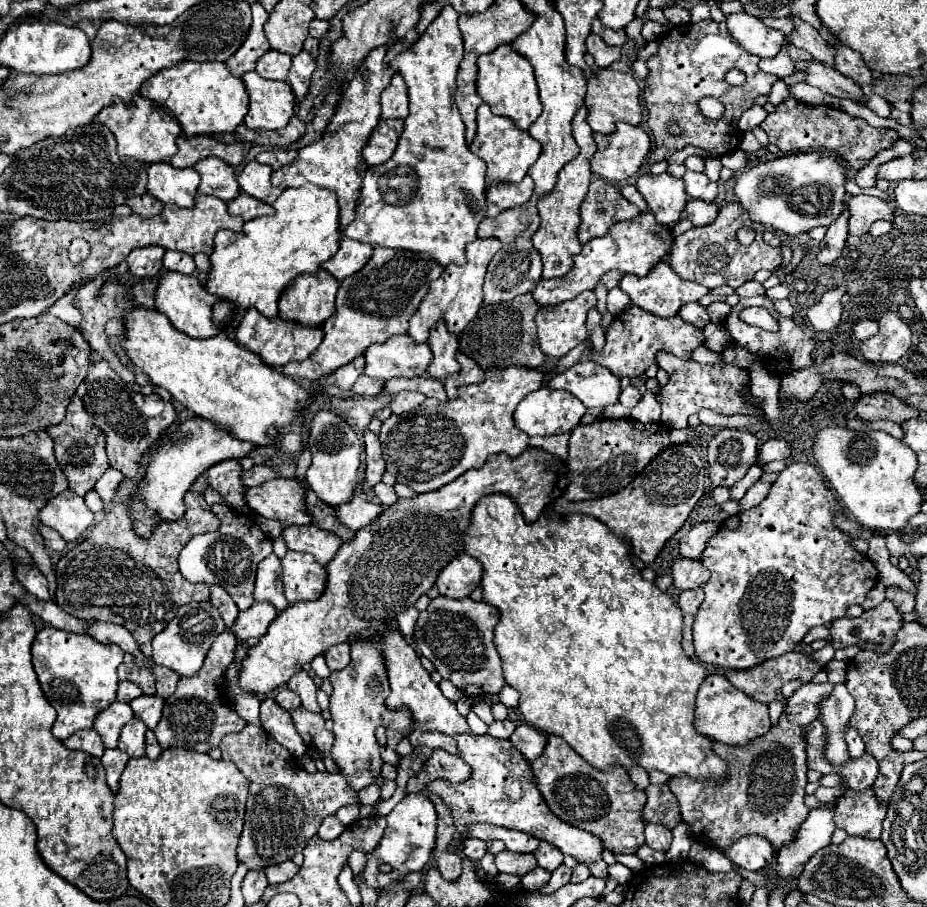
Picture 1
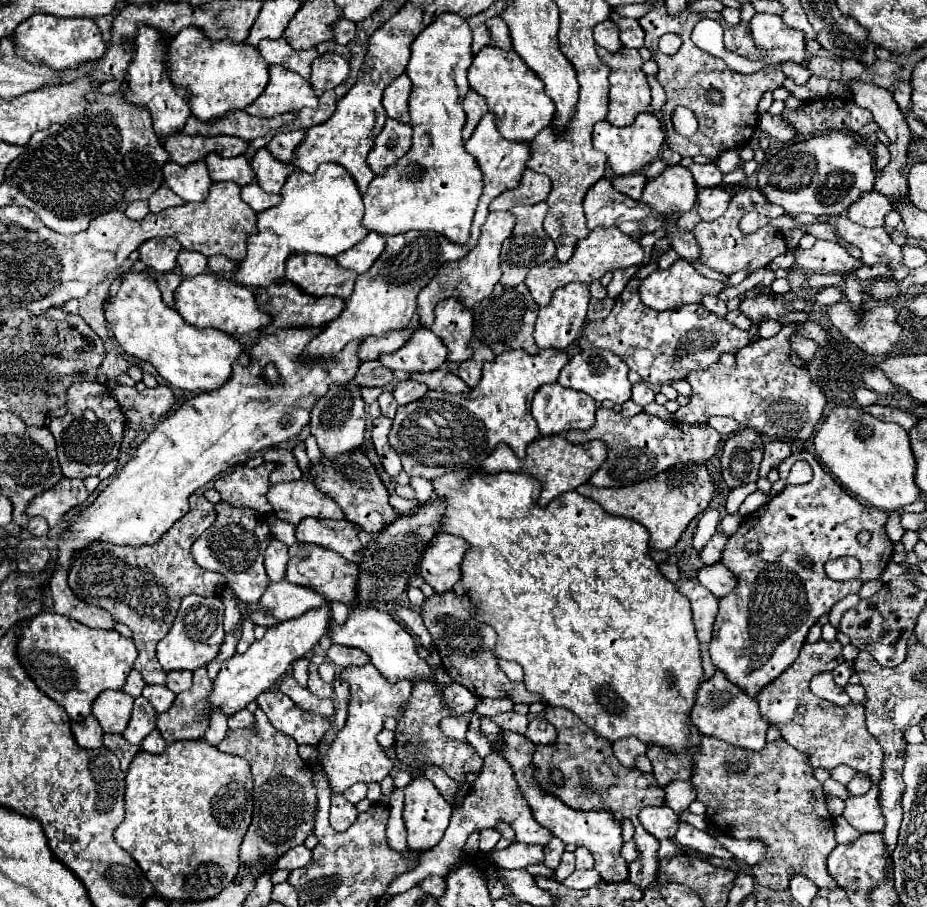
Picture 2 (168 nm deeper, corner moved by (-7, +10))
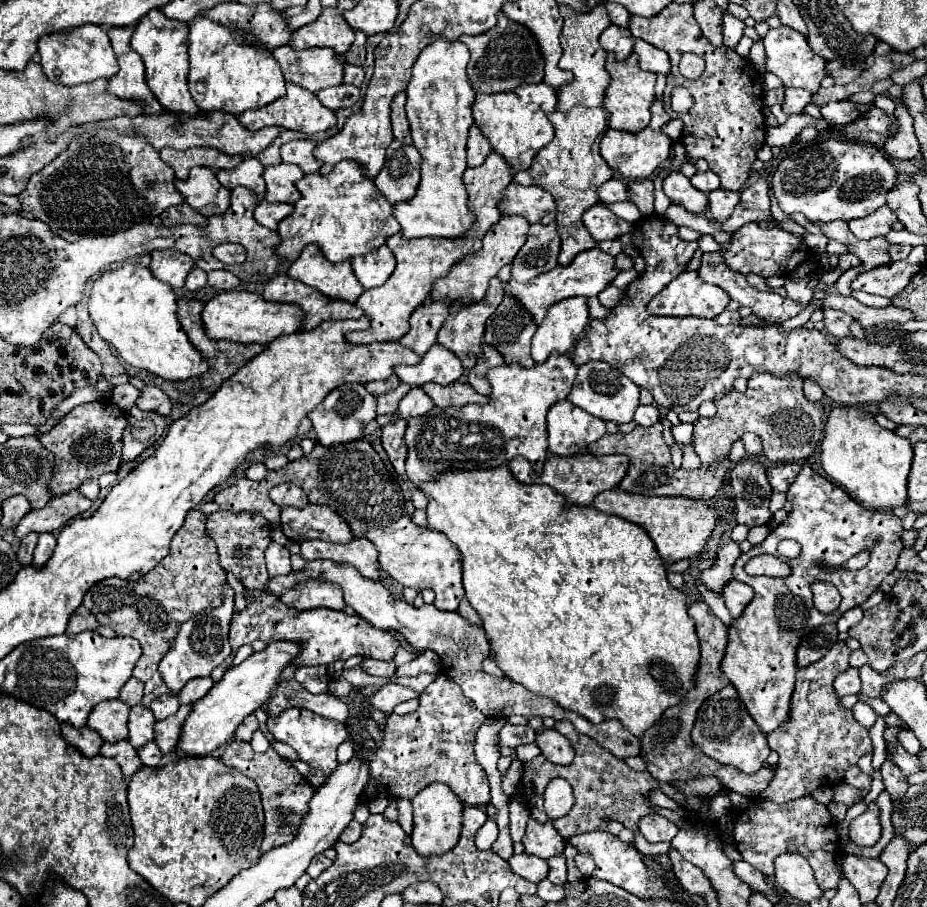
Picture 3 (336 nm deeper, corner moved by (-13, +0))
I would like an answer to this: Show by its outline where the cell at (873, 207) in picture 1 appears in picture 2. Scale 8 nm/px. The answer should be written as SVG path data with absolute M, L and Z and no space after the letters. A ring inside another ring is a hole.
M871 191L865 193L861 197L861 201L853 203L847 211L847 217L853 223L859 223L863 227L881 227L883 225L883 217L893 209L893 203L889 197Z

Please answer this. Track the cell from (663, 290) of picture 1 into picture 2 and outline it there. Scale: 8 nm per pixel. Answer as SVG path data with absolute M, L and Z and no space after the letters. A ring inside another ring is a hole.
M679 259L669 269L657 269L647 279L643 279L643 283L639 287L639 295L641 295L643 305L647 305L649 309L665 311L665 309L673 309L673 307L679 307L685 303L701 303L703 295L719 295L721 289L723 289L723 283L711 281L711 279L699 275L689 261Z

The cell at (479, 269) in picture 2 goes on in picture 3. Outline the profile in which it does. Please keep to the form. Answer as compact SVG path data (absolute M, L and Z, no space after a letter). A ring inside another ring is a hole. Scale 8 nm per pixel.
M503 215L497 225L493 229L489 229L489 233L483 237L483 247L479 255L473 257L465 257L461 259L457 265L453 265L453 269L449 271L447 277L443 277L441 281L437 281L437 285L433 285L433 301L443 301L449 299L451 303L459 301L463 307L477 303L485 297L487 289L489 289L489 281L493 277L497 277L497 273L501 271L501 267L511 265L515 255L519 253L519 249L523 247L525 239L529 235L529 221L525 221L523 217L509 217Z

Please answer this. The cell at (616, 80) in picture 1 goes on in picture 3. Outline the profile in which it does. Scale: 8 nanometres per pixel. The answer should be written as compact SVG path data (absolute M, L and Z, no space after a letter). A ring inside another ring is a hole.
M631 53L625 61L615 61L613 55L607 55L605 69L611 75L611 85L605 93L605 109L611 113L609 127L629 133L639 133L651 121L651 105L655 99L655 73L643 71L637 63L637 55Z

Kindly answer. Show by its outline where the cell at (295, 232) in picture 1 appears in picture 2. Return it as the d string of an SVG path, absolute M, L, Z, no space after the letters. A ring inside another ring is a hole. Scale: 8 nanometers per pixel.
M321 163L315 173L293 171L283 189L283 201L257 215L259 233L249 237L247 257L239 265L235 281L251 289L267 287L273 281L283 281L285 261L291 253L319 253L337 257L361 243L369 229L363 227L363 197L351 173L337 163Z

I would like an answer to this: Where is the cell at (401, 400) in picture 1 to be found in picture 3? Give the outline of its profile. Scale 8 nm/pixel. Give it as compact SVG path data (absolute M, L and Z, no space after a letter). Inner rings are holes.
M413 387L399 403L399 415L403 419L411 419L417 415L427 413L433 407L433 401L427 397L427 393L421 387Z

